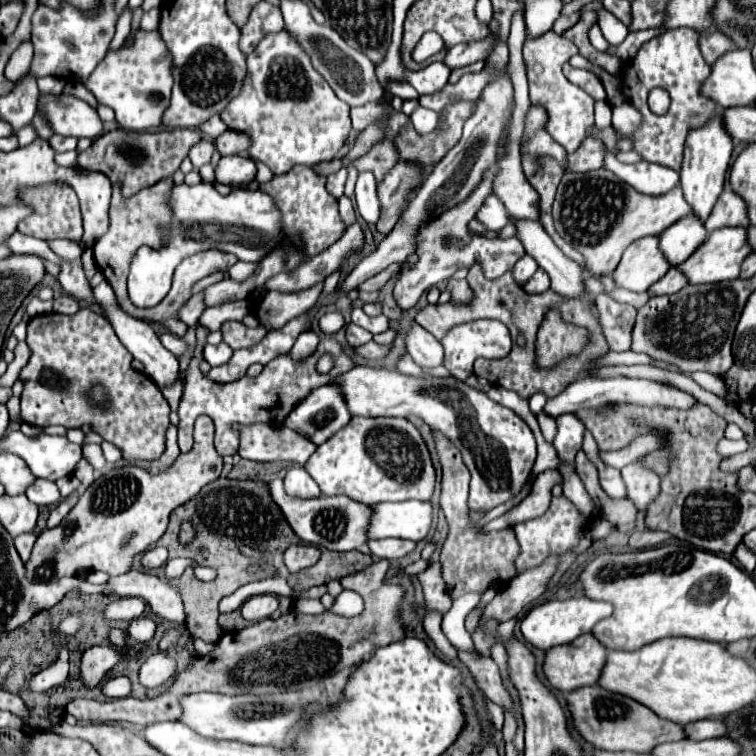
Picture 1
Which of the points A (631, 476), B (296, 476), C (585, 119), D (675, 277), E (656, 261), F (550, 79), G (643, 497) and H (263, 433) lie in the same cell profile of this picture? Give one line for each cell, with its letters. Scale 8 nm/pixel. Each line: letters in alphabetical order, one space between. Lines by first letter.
A G
B
C F
D
E
H

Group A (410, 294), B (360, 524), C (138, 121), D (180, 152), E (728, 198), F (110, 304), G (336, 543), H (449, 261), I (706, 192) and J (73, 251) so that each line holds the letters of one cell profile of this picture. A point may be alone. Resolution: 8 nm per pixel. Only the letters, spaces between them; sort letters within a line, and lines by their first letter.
A H
B G
C
D
E
F
I
J

